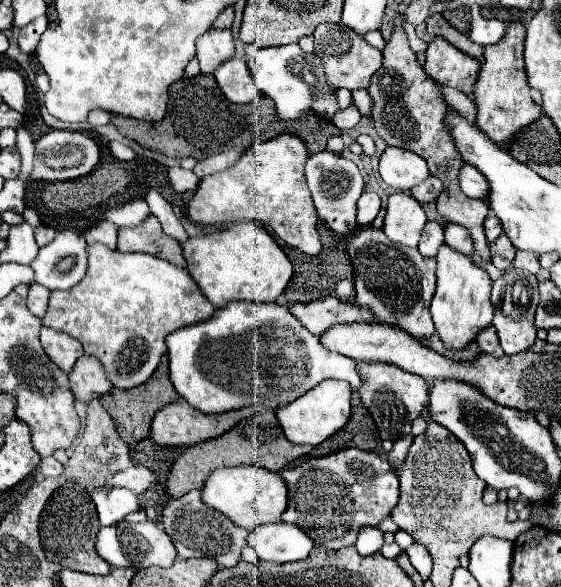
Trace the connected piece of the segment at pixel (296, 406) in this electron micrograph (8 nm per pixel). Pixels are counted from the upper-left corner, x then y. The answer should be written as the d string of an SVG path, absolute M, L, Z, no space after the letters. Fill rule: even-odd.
M327 379L319 385L315 385L307 395L301 395L297 401L279 407L275 411L275 415L289 441L319 445L347 423L347 419L351 415L351 385L345 381Z

